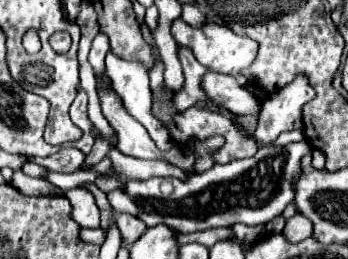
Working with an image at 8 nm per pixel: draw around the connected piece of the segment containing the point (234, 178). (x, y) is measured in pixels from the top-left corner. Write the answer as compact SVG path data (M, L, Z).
M294 142L286 146L264 146L252 158L228 162L228 164L214 164L210 170L202 174L192 174L188 180L178 178L150 178L150 180L132 180L120 186L120 190L108 192L108 202L116 212L128 212L144 220L148 226L166 224L180 232L200 232L208 228L222 228L234 226L236 222L256 226L266 224L278 214L284 212L286 204L292 202L292 182L300 178L300 160L308 152L306 142Z

